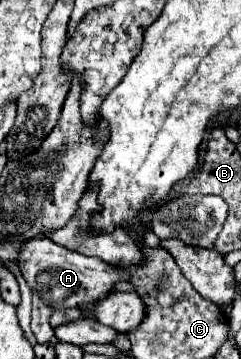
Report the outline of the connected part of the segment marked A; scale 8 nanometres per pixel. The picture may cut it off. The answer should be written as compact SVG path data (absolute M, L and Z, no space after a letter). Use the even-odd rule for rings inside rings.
M31 239L21 245L19 269L33 291L33 319L31 331L37 343L51 343L55 339L55 329L49 325L49 317L57 309L85 307L101 301L113 293L119 281L129 281L129 273L123 267L113 267L97 257L81 255L79 251L61 247L51 239Z

